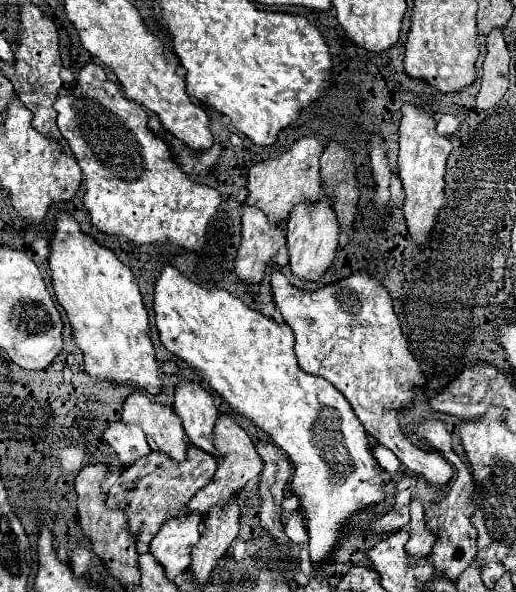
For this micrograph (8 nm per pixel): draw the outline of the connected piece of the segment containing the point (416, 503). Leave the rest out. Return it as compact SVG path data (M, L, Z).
M414 498L410 502L410 524L408 524L408 532L410 532L410 540L406 544L408 554L412 554L412 558L420 558L420 556L428 556L432 546L434 546L434 532L428 528L426 524L426 514L422 508L422 502L418 498Z

